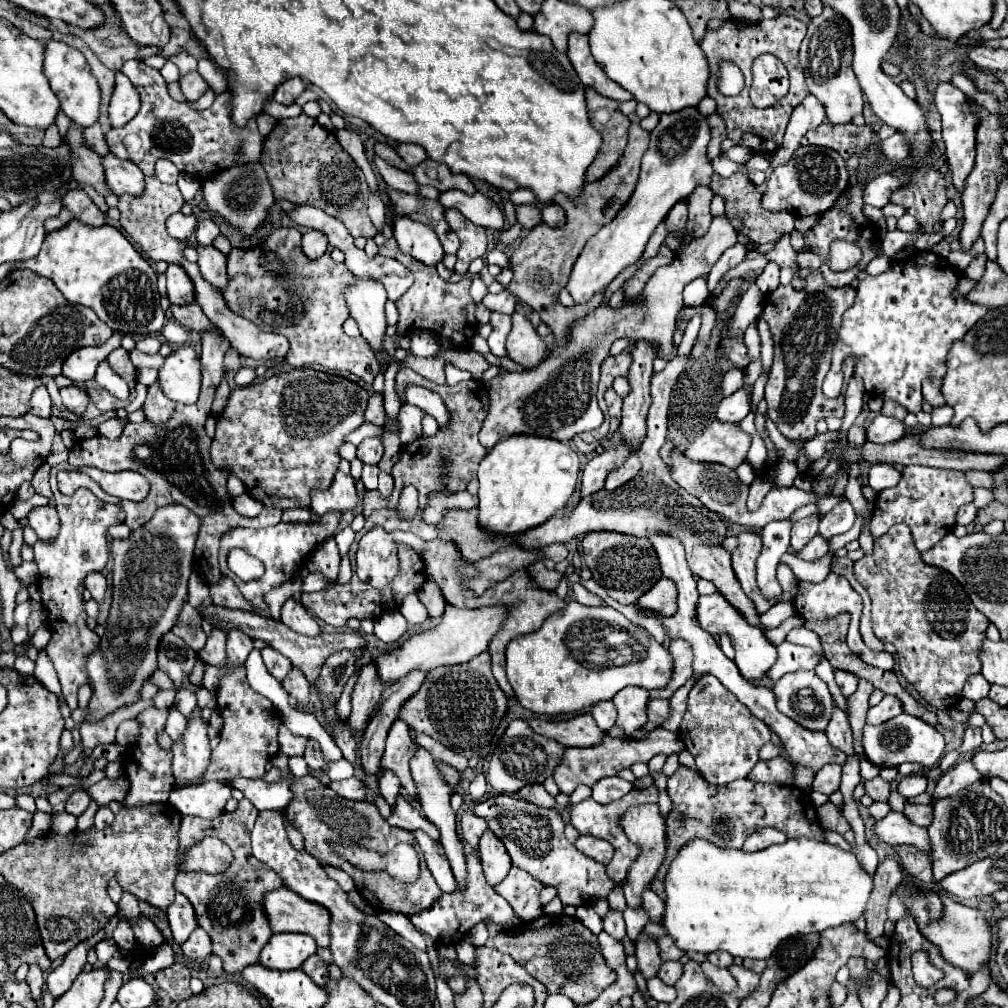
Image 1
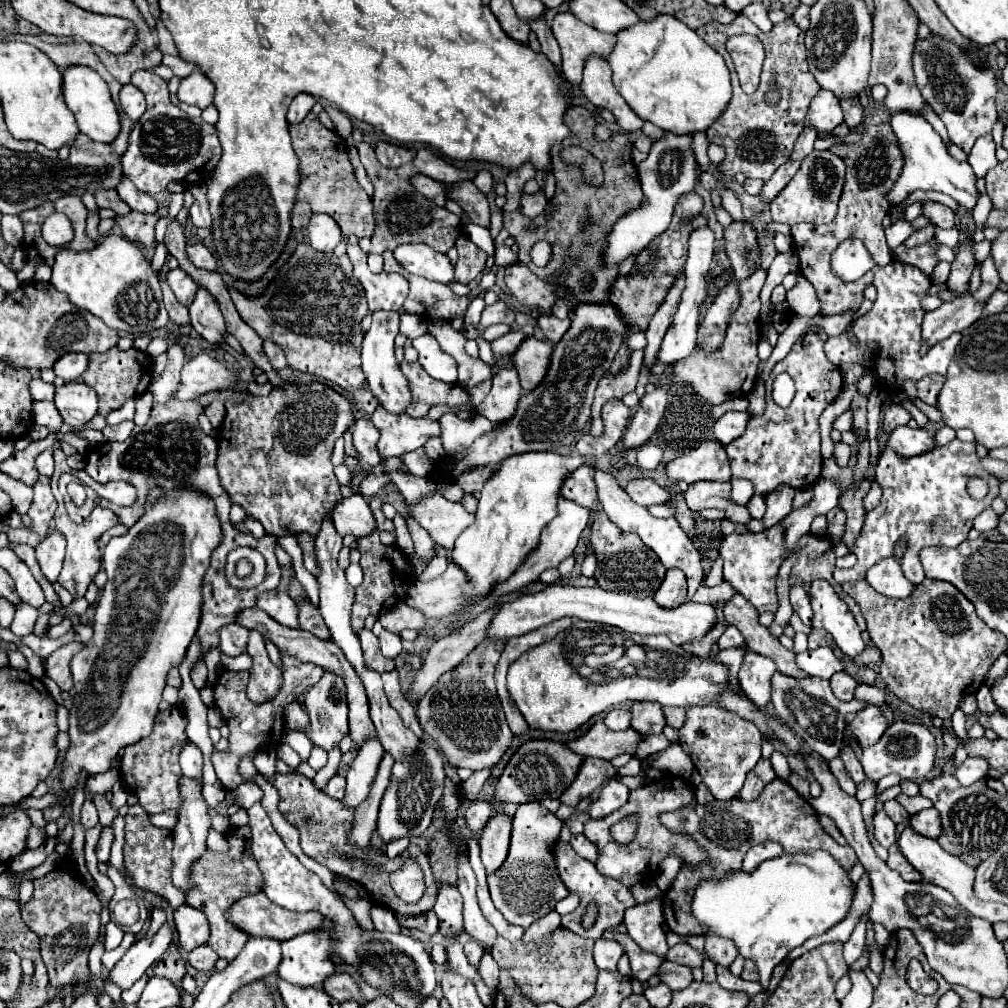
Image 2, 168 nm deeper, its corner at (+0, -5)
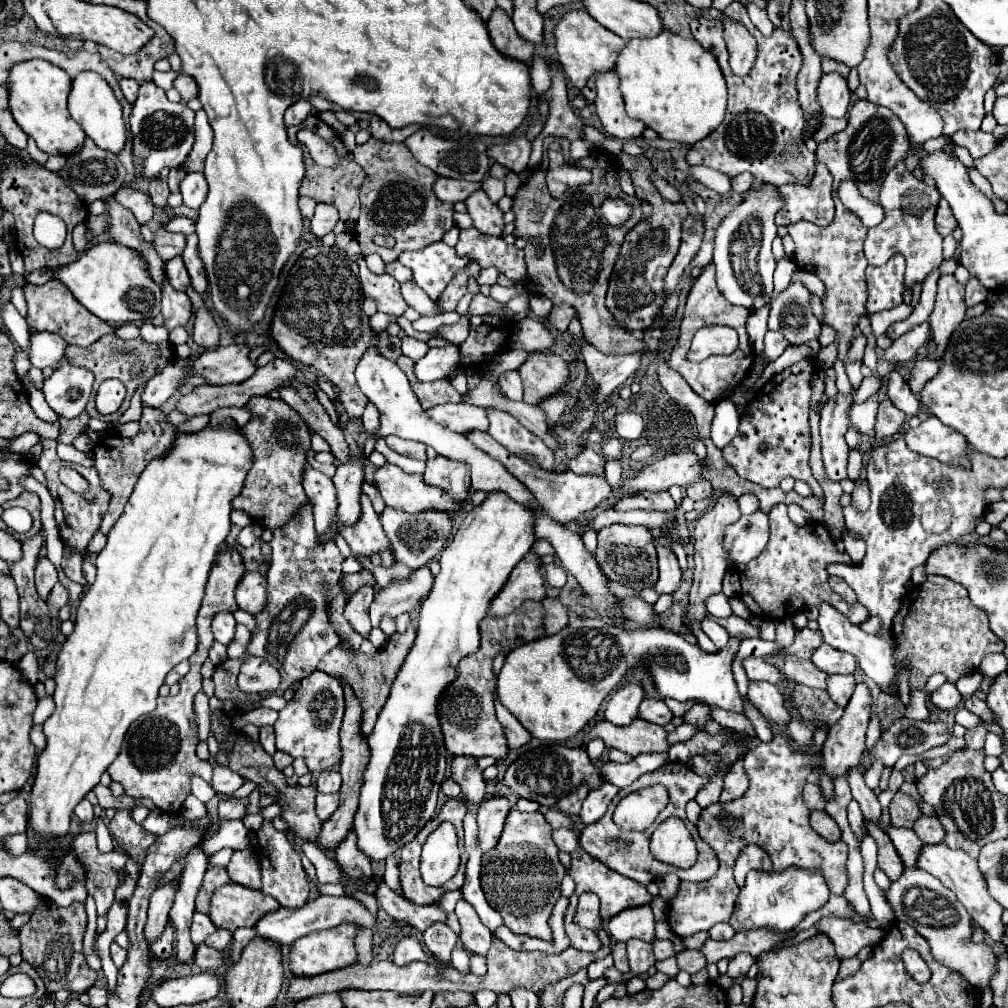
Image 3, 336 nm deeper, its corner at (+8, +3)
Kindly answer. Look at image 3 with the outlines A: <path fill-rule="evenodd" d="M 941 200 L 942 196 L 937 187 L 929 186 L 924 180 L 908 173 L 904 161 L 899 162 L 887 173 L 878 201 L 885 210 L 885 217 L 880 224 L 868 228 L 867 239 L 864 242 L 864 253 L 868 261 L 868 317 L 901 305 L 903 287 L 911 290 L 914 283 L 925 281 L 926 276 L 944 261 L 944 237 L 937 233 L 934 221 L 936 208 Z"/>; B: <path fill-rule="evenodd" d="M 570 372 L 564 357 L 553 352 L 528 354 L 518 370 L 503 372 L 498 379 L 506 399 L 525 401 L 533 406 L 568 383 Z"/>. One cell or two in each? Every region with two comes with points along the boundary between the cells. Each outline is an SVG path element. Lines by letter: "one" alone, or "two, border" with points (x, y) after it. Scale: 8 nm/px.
A: two, border (868, 265), (881, 265), (893, 255), (900, 253), (905, 261), (904, 286)
B: two, border (518, 370), (523, 389), (522, 400)

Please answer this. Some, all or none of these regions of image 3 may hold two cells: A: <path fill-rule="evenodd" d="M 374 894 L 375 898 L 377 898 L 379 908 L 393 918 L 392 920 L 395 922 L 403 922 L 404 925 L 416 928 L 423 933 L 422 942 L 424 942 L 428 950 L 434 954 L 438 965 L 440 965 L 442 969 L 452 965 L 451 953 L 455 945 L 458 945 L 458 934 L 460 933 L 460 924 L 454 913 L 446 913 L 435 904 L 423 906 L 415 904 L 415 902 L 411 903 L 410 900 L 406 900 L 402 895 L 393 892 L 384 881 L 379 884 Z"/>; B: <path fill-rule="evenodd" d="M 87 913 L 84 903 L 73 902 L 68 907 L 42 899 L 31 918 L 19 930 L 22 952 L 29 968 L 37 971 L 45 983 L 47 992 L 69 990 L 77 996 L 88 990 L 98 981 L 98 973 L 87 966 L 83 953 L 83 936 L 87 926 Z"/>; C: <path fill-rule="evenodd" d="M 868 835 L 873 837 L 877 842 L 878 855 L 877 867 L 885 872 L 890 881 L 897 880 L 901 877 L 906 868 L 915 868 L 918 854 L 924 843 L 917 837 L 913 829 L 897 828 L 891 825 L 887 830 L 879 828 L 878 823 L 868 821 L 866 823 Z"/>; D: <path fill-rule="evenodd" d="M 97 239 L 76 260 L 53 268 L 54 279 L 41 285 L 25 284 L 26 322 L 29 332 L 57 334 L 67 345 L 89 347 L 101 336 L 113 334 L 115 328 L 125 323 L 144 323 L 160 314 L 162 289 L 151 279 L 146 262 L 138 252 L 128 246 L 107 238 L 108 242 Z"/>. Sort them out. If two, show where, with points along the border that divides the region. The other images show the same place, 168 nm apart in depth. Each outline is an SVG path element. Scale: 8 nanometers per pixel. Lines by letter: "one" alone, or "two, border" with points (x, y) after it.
A: two, border (422, 932), (434, 921), (444, 921), (457, 935)
B: one
C: two, border (886, 830), (896, 850), (905, 869)
D: two, border (54, 279), (63, 284), (90, 312), (116, 326)

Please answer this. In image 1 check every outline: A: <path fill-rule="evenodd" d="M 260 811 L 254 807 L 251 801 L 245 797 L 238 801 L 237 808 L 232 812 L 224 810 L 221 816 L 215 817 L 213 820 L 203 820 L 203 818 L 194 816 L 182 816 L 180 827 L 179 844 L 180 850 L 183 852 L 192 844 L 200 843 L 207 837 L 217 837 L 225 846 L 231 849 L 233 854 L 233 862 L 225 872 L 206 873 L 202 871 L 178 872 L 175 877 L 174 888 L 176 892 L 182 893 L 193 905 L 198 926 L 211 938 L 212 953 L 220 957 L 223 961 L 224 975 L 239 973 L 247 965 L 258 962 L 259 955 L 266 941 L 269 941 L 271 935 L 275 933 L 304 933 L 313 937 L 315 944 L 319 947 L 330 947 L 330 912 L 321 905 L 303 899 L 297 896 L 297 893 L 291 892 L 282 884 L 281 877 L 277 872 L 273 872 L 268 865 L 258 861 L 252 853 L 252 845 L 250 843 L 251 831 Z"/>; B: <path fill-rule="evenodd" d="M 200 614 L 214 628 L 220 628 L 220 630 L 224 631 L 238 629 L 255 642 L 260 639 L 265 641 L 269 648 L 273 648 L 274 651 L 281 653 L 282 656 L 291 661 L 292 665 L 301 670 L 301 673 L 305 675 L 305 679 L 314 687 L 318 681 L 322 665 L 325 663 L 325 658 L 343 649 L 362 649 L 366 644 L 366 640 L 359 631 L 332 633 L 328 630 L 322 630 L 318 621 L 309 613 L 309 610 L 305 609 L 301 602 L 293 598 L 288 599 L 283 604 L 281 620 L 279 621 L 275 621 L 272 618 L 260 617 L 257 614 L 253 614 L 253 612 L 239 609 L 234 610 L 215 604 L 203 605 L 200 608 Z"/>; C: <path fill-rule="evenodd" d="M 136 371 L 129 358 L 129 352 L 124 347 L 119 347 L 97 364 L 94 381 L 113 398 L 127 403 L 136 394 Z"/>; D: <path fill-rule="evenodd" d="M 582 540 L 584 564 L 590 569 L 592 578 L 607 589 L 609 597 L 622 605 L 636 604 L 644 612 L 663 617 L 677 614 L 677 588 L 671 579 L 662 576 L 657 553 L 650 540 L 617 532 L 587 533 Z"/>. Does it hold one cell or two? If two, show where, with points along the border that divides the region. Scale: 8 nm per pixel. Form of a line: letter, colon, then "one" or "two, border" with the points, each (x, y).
A: two, border (283, 885), (281, 888), (269, 891), (263, 898), (262, 907), (273, 933)
B: two, border (279, 620), (295, 632), (308, 636), (315, 636), (323, 630)
C: two, border (106, 358), (108, 364), (128, 385), (131, 398)
D: two, border (662, 576), (648, 589), (636, 603)

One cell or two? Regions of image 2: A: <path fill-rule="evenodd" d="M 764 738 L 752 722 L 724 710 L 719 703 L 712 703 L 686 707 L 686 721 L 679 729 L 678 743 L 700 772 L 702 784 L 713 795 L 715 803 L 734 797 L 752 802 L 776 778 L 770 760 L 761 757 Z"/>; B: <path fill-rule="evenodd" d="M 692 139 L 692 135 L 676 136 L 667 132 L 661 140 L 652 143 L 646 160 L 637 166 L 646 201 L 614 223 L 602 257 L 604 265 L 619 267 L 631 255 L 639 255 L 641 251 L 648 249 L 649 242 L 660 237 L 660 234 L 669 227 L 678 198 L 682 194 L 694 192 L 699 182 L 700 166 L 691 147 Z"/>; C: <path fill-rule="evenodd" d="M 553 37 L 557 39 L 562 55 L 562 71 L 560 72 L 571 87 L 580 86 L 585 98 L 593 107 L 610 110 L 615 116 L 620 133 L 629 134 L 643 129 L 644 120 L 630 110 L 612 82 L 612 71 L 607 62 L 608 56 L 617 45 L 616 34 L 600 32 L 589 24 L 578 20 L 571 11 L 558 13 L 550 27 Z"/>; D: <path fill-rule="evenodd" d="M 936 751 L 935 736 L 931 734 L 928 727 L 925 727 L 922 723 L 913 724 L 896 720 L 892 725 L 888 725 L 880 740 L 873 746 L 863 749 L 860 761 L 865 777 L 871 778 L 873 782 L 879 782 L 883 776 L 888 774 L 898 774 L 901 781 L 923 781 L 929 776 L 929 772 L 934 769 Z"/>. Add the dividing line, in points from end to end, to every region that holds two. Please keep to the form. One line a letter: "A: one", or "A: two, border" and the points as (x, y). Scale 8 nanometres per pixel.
A: two, border (761, 757), (747, 773), (738, 796)
B: one
C: two, border (606, 59), (595, 54), (591, 55), (584, 63), (580, 85)
D: one

